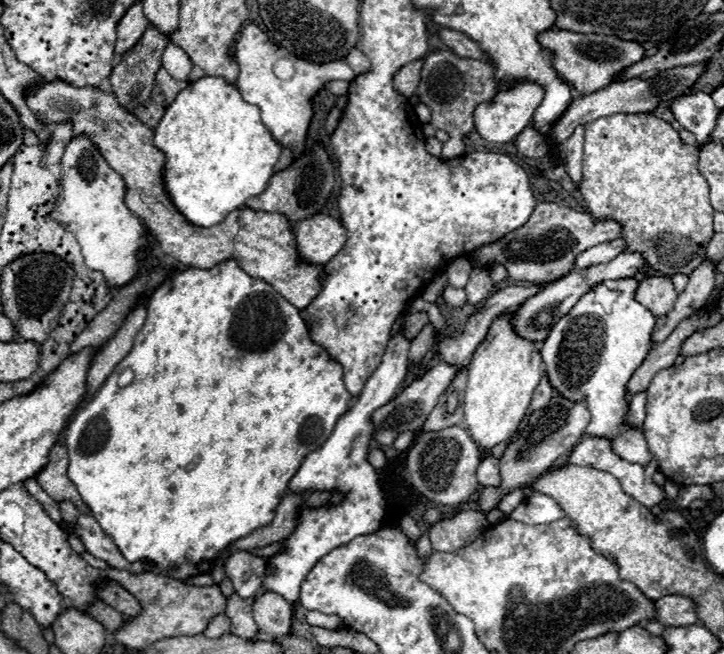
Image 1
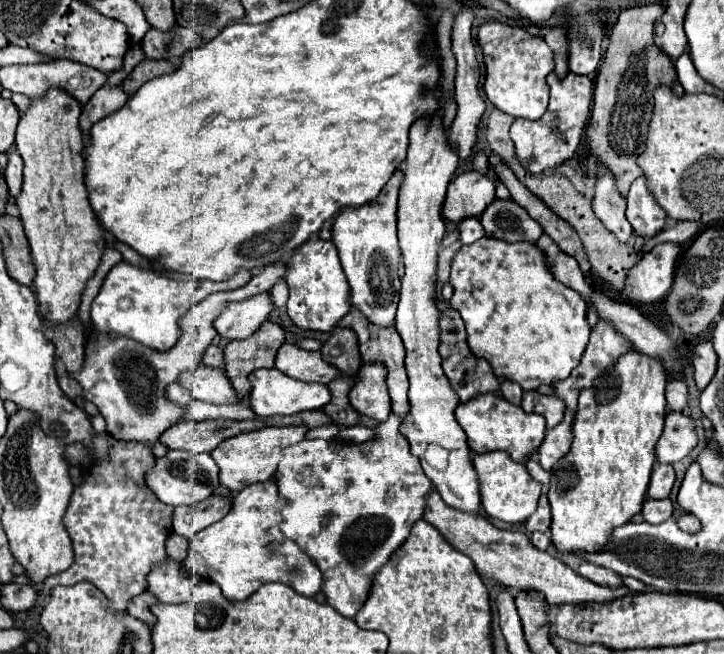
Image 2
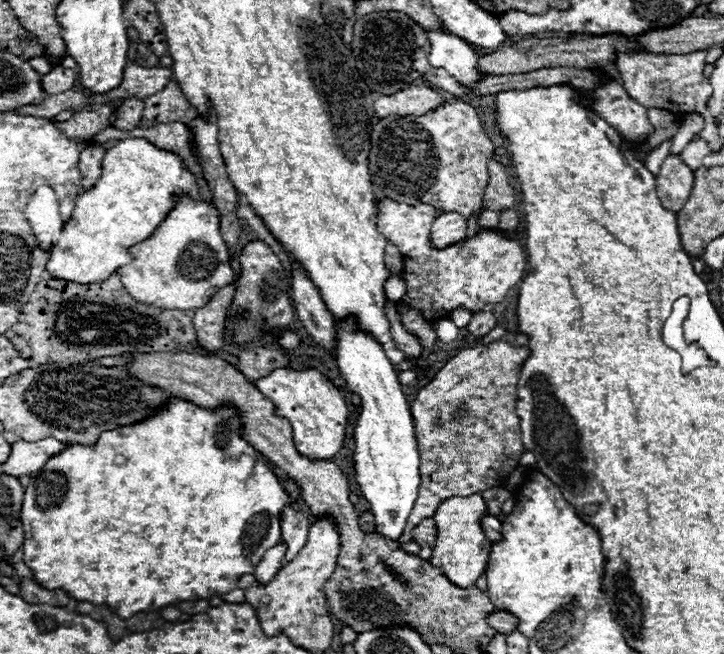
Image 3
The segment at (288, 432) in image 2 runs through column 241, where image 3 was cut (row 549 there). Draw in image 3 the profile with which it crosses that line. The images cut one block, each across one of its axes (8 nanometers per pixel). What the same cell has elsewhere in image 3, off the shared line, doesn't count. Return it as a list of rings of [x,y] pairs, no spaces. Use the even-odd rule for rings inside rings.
[[[480,492],[472,494],[472,496],[452,496],[446,498],[436,514],[432,516],[438,528],[438,536],[436,536],[436,546],[434,546],[434,554],[430,558],[430,562],[434,566],[438,566],[450,582],[454,582],[460,588],[470,588],[474,586],[474,582],[482,576],[488,556],[490,556],[490,542],[484,536],[484,530],[480,526],[482,518],[488,514],[486,502],[482,498]]]

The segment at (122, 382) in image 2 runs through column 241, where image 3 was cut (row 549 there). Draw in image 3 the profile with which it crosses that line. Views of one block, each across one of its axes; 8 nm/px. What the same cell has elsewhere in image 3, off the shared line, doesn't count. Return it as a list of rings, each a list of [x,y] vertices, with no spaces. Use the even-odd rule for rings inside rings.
[[[290,508],[282,510],[282,538],[288,544],[286,560],[296,558],[296,554],[302,550],[302,546],[308,540],[310,520],[302,512],[294,512]]]

